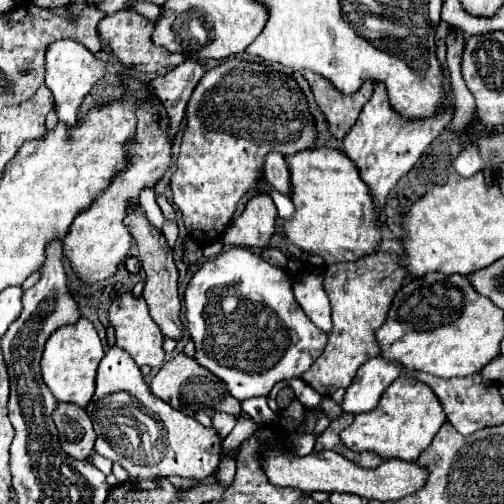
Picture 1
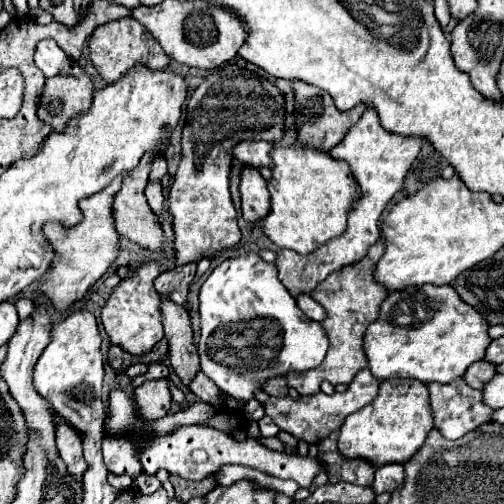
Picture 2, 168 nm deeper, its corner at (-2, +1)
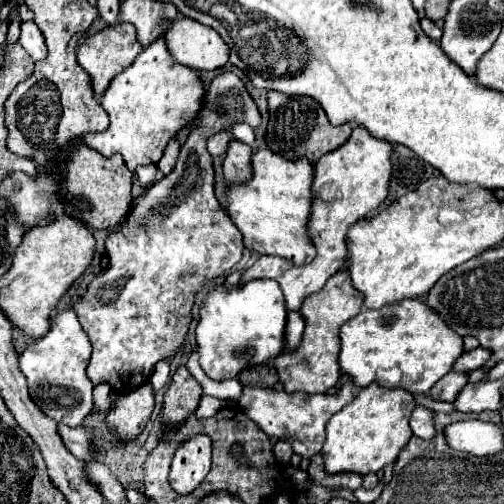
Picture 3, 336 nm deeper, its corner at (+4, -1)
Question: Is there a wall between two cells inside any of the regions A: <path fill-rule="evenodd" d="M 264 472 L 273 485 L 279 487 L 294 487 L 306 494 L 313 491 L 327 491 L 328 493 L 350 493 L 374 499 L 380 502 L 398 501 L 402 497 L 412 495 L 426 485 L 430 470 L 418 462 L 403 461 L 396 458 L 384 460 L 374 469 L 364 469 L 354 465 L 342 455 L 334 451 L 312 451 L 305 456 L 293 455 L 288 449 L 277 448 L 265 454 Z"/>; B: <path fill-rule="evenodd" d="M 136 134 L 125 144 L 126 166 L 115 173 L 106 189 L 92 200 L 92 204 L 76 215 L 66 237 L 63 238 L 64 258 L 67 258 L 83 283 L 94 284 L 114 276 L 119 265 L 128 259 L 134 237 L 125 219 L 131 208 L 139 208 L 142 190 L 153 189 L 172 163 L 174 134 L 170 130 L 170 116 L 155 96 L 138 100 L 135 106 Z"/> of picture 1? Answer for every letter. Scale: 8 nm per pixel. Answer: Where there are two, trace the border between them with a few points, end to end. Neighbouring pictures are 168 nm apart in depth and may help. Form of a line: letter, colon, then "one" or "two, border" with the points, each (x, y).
A: one
B: one

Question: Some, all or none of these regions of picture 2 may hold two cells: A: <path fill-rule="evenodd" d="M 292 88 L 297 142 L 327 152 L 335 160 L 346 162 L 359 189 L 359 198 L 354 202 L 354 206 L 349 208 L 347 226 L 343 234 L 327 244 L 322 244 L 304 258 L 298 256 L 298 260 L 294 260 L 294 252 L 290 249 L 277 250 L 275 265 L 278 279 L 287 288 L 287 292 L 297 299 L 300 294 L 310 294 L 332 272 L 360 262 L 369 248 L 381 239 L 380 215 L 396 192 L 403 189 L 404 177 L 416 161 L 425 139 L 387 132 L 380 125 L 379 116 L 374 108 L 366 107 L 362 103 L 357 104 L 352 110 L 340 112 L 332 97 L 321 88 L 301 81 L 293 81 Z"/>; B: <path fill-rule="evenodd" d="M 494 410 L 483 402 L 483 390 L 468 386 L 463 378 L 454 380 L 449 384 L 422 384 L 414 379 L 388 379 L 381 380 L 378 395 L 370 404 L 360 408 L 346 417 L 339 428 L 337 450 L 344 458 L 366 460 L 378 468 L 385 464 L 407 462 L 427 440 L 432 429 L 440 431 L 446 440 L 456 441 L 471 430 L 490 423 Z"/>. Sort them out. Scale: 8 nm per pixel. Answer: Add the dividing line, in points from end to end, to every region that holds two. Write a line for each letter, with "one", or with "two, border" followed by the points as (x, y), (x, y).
A: two, border (367, 107), (346, 135), (327, 153)
B: two, border (427, 385), (429, 407), (433, 428)

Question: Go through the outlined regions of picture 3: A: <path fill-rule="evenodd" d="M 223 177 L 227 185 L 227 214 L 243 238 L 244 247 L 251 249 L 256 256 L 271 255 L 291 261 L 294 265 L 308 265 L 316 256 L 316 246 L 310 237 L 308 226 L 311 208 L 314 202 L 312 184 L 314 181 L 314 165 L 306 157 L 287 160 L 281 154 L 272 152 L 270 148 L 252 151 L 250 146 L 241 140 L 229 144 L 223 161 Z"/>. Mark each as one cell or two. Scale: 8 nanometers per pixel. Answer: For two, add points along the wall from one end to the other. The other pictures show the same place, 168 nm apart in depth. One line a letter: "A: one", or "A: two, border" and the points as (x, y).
A: two, border (254, 152), (250, 156), (251, 178), (245, 182), (227, 185)

